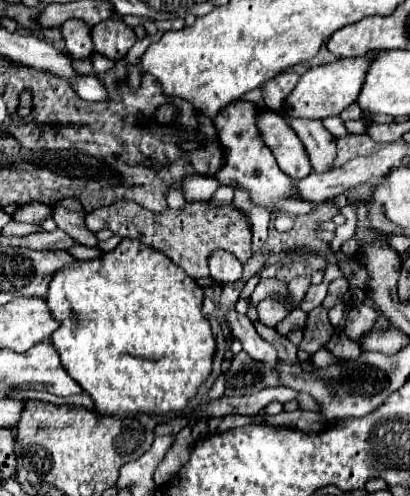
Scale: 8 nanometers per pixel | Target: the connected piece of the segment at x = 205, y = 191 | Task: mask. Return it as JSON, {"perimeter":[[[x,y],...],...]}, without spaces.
{"perimeter":[[[187,175],[181,183],[181,191],[187,201],[209,201],[215,189],[217,189],[217,181],[205,175]]]}

